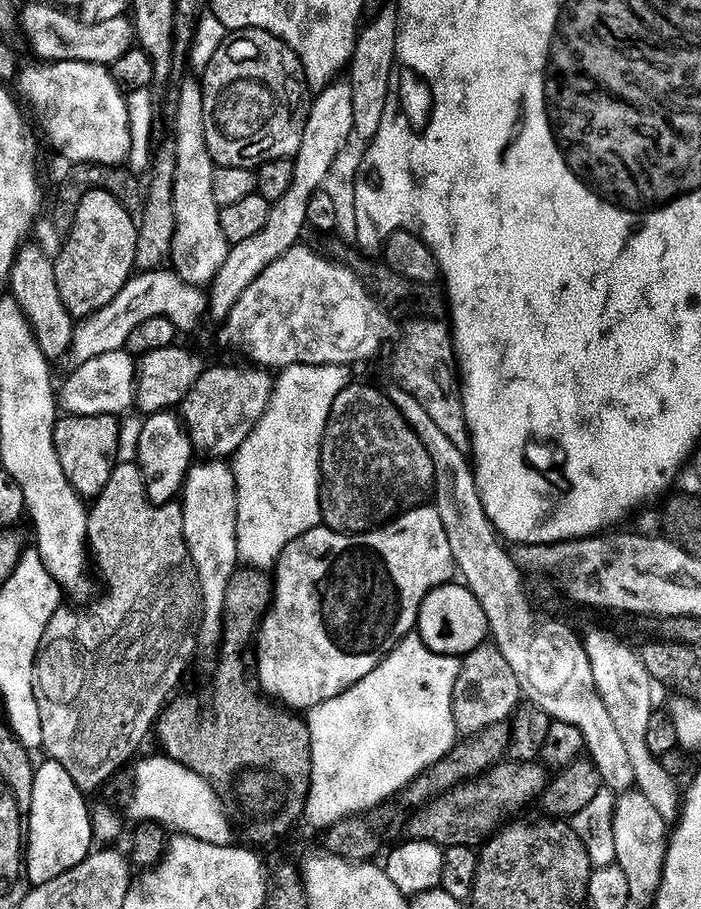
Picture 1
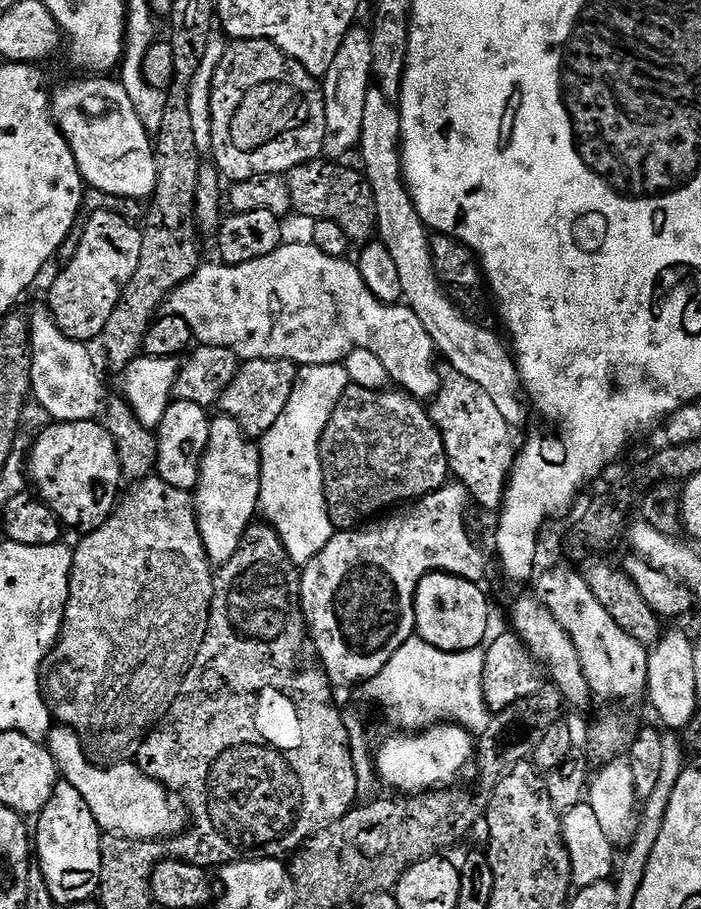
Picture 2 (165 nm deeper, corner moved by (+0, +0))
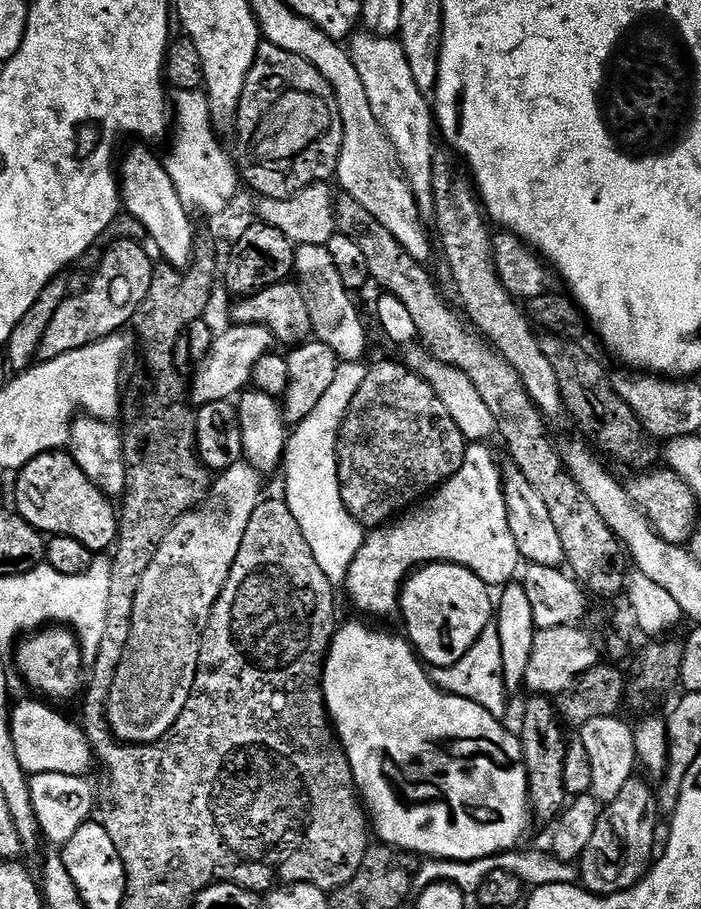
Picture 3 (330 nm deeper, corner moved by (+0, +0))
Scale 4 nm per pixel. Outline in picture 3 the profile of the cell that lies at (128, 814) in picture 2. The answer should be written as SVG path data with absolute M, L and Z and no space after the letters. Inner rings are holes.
M24 700L11 709L12 737L18 762L22 762L25 772L32 776L49 772L87 777L92 764L94 768L94 753L83 727L79 723L71 724L62 713L52 709L55 707L51 703L36 700Z

